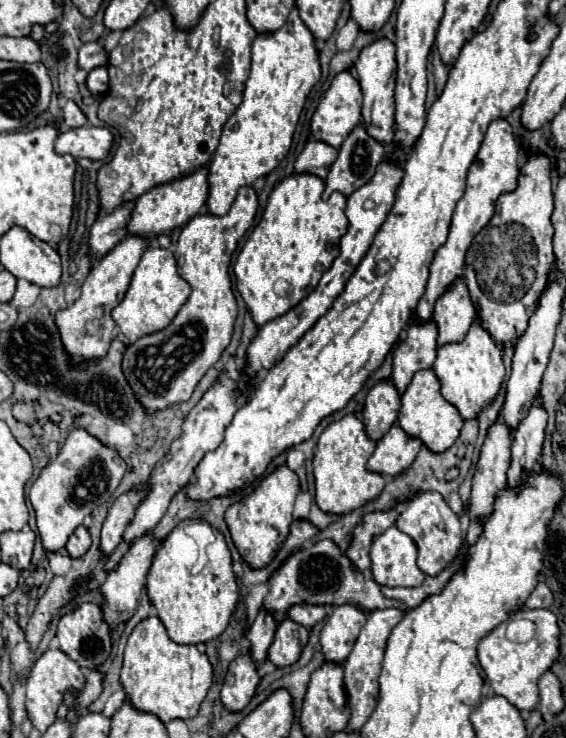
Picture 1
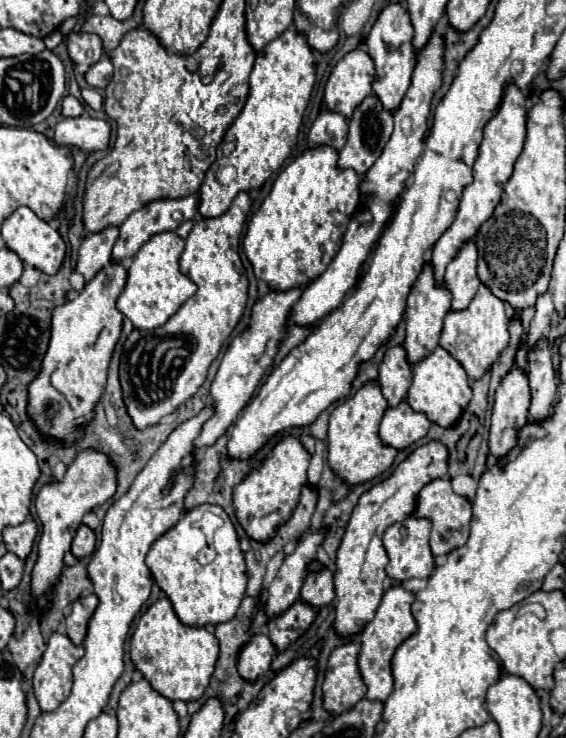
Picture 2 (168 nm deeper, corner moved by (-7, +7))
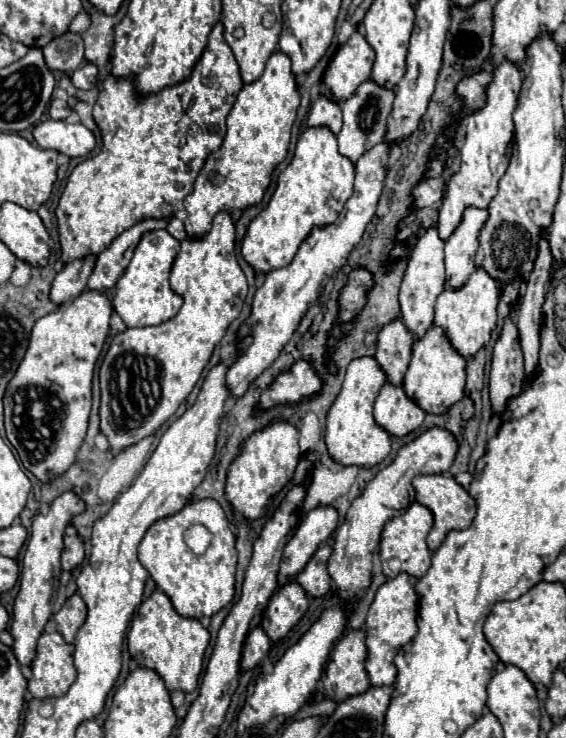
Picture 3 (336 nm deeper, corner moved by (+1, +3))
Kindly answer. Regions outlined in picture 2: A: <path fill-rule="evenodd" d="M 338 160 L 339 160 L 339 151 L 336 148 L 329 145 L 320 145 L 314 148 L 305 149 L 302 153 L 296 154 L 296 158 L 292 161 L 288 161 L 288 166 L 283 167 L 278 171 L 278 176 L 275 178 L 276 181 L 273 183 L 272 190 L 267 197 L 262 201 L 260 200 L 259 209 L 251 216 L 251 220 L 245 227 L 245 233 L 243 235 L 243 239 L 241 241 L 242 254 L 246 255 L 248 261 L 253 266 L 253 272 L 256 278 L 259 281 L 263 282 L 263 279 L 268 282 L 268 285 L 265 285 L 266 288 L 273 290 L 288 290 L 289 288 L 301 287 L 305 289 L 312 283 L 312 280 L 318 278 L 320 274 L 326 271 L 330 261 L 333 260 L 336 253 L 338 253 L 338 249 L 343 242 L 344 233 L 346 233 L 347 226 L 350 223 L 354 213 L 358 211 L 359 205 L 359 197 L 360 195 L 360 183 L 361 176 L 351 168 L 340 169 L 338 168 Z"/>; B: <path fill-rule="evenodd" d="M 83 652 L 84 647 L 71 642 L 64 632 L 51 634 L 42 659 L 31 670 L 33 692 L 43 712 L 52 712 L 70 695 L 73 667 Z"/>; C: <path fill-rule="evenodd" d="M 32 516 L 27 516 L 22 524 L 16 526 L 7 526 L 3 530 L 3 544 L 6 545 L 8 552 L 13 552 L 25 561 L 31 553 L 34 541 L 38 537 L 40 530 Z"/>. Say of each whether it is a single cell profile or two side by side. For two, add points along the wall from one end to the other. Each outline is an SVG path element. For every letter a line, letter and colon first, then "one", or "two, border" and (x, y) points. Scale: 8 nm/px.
A: one
B: one
C: one

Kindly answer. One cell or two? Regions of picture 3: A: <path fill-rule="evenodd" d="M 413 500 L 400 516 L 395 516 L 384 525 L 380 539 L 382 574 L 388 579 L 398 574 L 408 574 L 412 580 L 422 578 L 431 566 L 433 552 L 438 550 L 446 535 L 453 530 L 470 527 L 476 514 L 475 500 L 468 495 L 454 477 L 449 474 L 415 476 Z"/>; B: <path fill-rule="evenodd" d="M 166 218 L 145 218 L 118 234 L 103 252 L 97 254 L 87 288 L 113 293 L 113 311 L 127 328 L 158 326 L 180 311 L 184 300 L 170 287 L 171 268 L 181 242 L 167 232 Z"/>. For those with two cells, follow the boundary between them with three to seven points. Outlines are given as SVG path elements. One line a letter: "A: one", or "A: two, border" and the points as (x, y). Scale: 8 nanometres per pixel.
A: two, border (413, 500), (423, 505), (432, 514), (433, 522), (425, 538), (426, 545), (432, 553)
B: two, border (165, 229), (158, 228), (147, 231), (139, 239), (129, 262), (112, 289), (113, 292)

